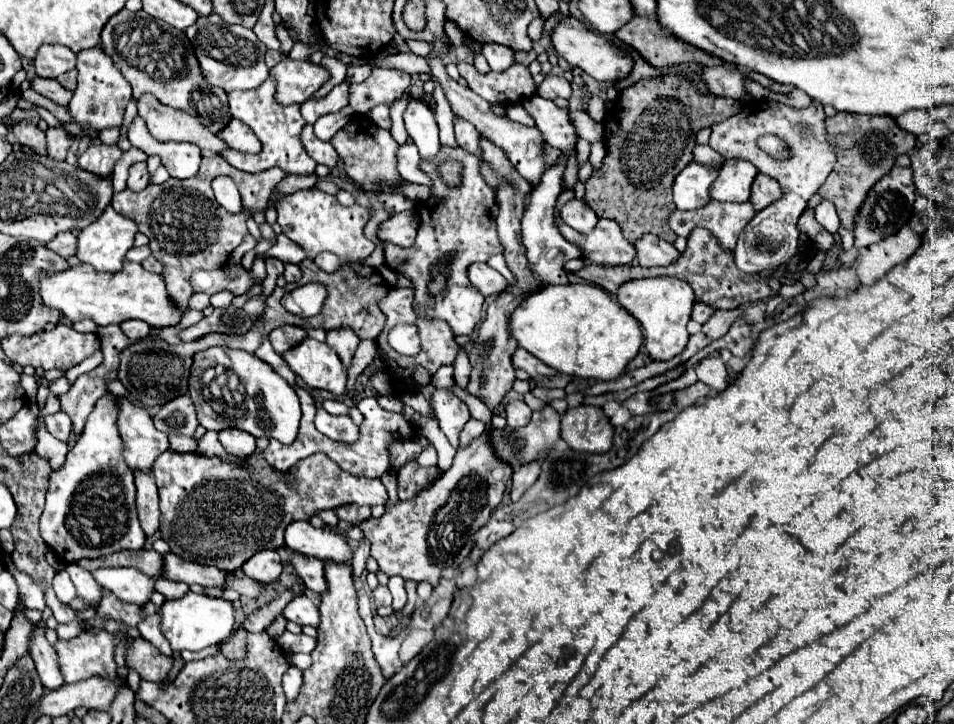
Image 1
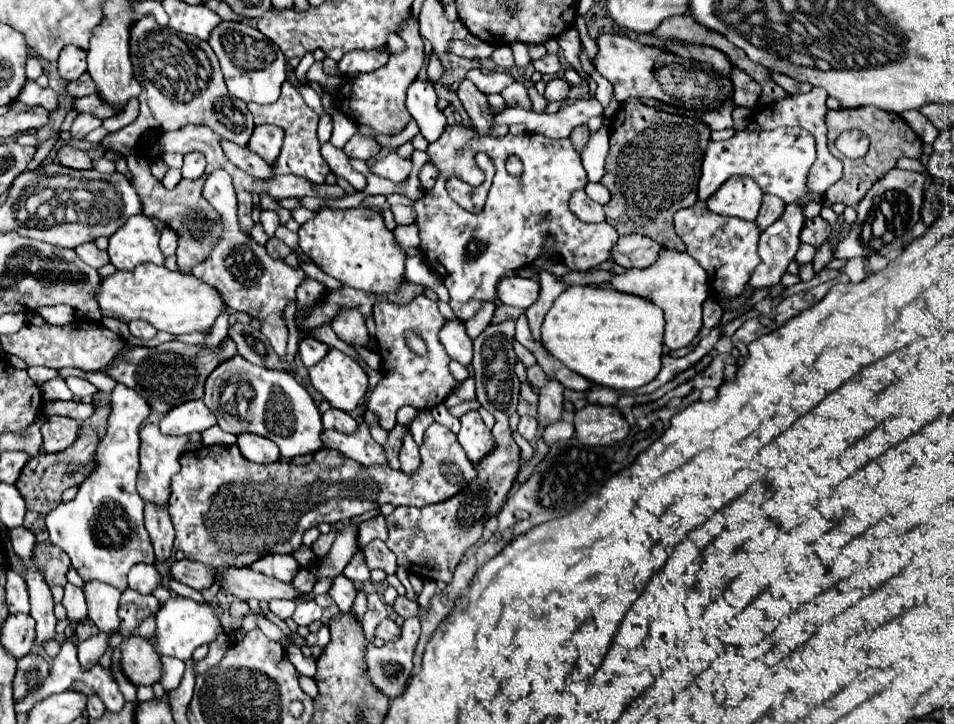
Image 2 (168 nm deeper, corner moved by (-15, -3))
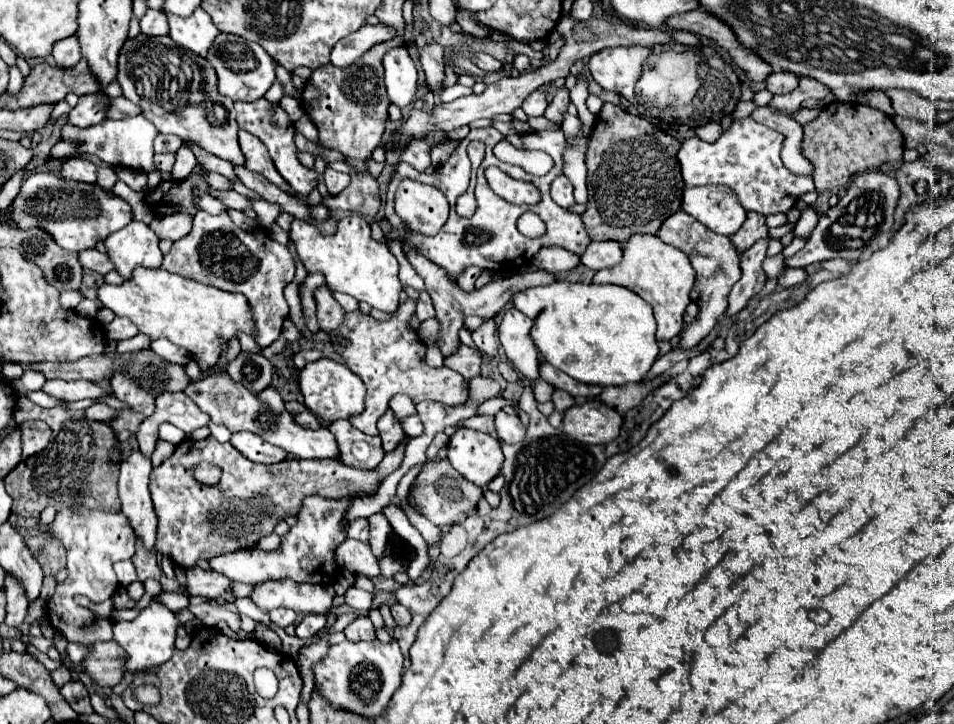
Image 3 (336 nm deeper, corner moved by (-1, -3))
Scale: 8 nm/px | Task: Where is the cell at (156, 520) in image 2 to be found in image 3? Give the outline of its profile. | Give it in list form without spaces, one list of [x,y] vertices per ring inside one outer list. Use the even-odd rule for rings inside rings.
[[[136,537],[136,553],[132,557],[132,563],[136,565],[138,581],[146,581],[148,577],[160,581],[162,569],[158,565],[158,555],[156,551],[146,551],[146,547],[142,547],[142,539],[138,537]]]

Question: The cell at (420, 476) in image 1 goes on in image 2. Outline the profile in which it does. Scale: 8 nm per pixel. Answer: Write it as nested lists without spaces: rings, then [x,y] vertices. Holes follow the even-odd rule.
[[[406,433],[404,439],[402,439],[400,463],[402,463],[402,471],[404,471],[404,473],[412,473],[412,471],[416,471],[416,467],[420,467],[420,453],[418,453],[418,445],[414,443],[414,439],[412,439],[410,433]]]

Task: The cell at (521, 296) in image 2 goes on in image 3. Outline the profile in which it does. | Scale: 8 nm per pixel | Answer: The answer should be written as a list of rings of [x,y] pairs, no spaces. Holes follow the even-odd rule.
[[[558,281],[518,291],[512,303],[532,319],[538,315],[538,319],[534,319],[532,339],[540,355],[580,383],[602,387],[638,383],[650,371],[658,355],[652,307],[634,291],[620,285]]]

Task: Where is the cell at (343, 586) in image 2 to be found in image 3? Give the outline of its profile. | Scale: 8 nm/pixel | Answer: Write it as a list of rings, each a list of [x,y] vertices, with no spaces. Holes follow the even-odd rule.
[[[350,587],[350,589],[344,593],[344,601],[346,601],[352,609],[370,611],[370,609],[372,609],[372,603],[374,603],[374,597],[372,597],[372,593],[368,593],[368,591]]]

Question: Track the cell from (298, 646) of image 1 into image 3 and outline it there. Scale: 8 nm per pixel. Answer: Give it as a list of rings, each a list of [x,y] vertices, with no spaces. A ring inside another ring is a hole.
[[[306,615],[298,625],[296,625],[296,637],[300,639],[310,639],[318,631],[326,627],[326,617],[324,615]]]

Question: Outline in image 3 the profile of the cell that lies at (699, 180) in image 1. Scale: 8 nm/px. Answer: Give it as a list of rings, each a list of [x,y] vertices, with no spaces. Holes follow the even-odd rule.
[[[750,117],[732,121],[732,125],[726,131],[722,131],[722,135],[714,143],[706,143],[706,141],[702,141],[698,137],[688,137],[688,139],[684,139],[684,143],[682,143],[680,151],[678,151],[678,161],[680,161],[680,167],[682,167],[684,183],[686,183],[686,187],[728,185],[728,187],[732,187],[736,191],[738,201],[742,203],[742,207],[746,211],[758,211],[762,215],[788,213],[790,209],[794,209],[800,195],[804,195],[808,191],[814,191],[814,181],[808,179],[808,177],[792,175],[784,167],[784,163],[780,159],[782,143],[784,143],[784,137],[778,131],[774,131],[774,129],[762,125],[762,123],[756,123]]]

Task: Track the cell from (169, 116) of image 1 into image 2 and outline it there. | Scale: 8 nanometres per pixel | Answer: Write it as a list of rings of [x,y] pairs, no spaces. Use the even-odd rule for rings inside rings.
[[[222,141],[222,147],[224,147],[224,153],[228,155],[228,159],[236,167],[246,171],[248,175],[252,175],[256,179],[262,179],[262,181],[268,181],[268,179],[274,177],[272,175],[272,165],[268,165],[256,153],[248,151],[248,149],[242,149],[242,147],[236,147],[234,143],[228,143],[228,141]]]

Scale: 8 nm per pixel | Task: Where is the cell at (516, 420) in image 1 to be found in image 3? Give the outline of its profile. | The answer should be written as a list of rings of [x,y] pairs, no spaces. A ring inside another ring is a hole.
[[[504,411],[496,415],[496,431],[498,439],[506,443],[518,443],[526,435],[526,427],[520,423],[518,415],[506,415]]]

